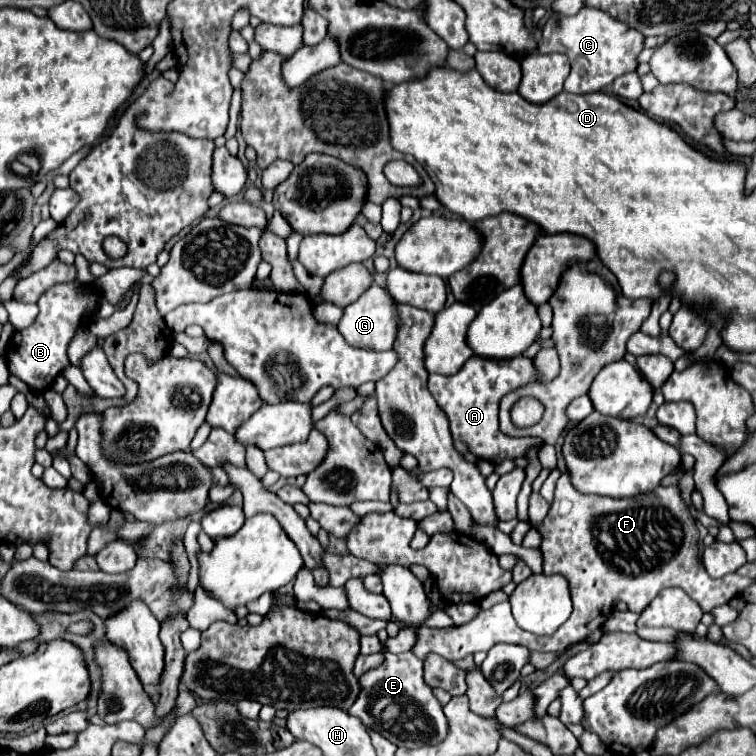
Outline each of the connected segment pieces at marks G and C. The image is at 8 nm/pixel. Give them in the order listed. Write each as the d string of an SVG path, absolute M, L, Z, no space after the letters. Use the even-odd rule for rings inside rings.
M373 283L355 303L345 307L345 315L341 317L339 331L347 339L347 343L357 349L373 349L373 351L393 349L393 343L397 339L397 331L399 331L397 301L389 295L387 289Z
M583 7L573 17L551 13L541 31L543 35L539 41L539 53L559 51L569 57L571 75L565 81L565 91L577 95L603 91L619 75L635 71L639 65L637 57L643 51L643 41L645 41L645 37L639 31L627 27L625 23L613 19L611 15L595 7Z

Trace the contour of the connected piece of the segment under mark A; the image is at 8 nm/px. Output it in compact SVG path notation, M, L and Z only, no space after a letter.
M473 355L455 375L429 375L429 391L439 403L439 407L447 413L451 421L453 439L465 441L469 445L469 451L475 453L479 459L501 463L507 457L509 459L525 457L531 447L543 445L539 437L513 439L501 433L497 417L501 397L535 381L537 381L537 369L533 365L533 359L527 359L523 355L513 359L485 359Z

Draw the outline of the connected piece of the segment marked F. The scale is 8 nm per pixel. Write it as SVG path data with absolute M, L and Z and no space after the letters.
M563 473L557 481L555 499L547 517L539 525L531 523L531 527L535 527L543 539L539 547L543 553L543 573L561 573L569 579L573 613L567 623L551 637L531 635L517 627L511 607L505 601L489 611L481 611L473 621L461 627L419 629L419 641L413 647L419 659L425 659L425 655L433 651L449 661L457 661L477 651L489 651L497 643L523 645L541 653L563 653L567 647L583 643L593 631L601 629L615 601L623 601L631 611L641 613L661 589L679 587L697 601L703 611L711 611L711 607L729 603L735 595L739 597L745 587L753 583L753 579L747 577L711 579L705 575L697 553L697 525L675 485L657 487L651 493L631 499L611 499L579 493L569 473Z

